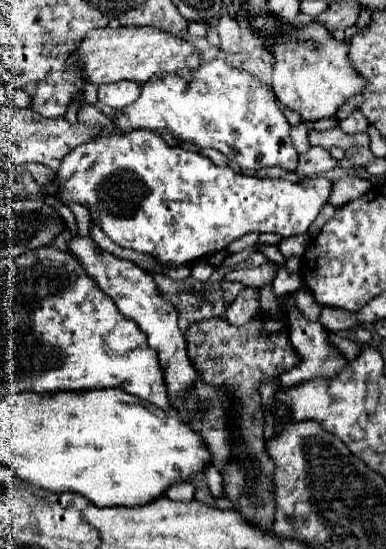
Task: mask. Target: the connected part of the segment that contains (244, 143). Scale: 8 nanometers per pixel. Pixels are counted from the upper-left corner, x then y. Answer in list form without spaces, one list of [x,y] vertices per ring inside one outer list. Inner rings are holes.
[[[222,59],[202,63],[200,69],[196,69],[196,71],[164,73],[164,77],[154,77],[152,81],[142,85],[140,97],[132,105],[118,111],[112,119],[118,123],[118,129],[106,127],[106,129],[102,129],[100,135],[108,135],[114,131],[126,133],[130,129],[150,129],[158,135],[162,131],[172,131],[180,143],[192,141],[192,143],[196,143],[198,149],[212,147],[212,149],[222,151],[230,161],[238,163],[238,167],[242,171],[258,171],[262,167],[274,167],[274,165],[294,171],[296,163],[298,163],[298,153],[296,153],[290,133],[288,133],[290,125],[288,125],[286,117],[282,115],[282,111],[274,103],[274,91],[268,85],[264,85],[256,75],[252,75],[244,69],[234,69],[228,63],[224,63]]]

